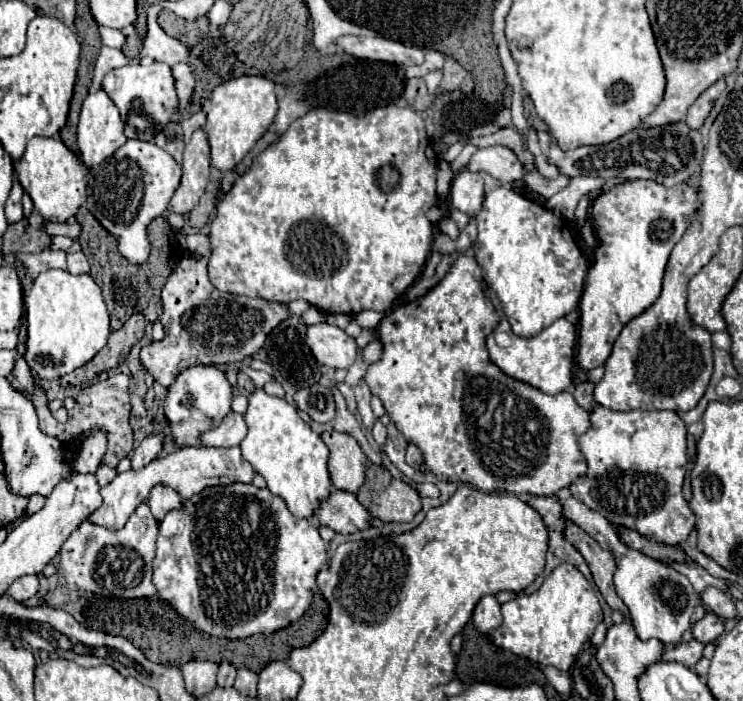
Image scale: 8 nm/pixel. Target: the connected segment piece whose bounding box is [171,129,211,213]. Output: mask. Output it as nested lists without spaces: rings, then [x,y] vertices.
[[[197,129],[185,147],[181,185],[171,199],[171,209],[175,213],[189,213],[197,205],[209,183],[209,169],[211,159],[207,135],[203,129]]]

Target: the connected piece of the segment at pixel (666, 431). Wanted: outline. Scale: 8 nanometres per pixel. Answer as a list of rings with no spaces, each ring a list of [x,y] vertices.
[[[597,405],[591,411],[591,427],[579,437],[579,449],[587,459],[587,473],[577,483],[573,483],[571,495],[585,503],[589,509],[607,517],[609,523],[617,527],[627,527],[641,533],[647,539],[681,545],[691,529],[695,527],[695,515],[689,503],[683,499],[683,479],[687,473],[687,443],[685,443],[685,423],[675,411],[611,411]]]

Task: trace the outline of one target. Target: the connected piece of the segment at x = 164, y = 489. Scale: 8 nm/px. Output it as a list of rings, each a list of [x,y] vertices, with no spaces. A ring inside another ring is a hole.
[[[155,485],[149,493],[147,505],[149,505],[153,517],[157,521],[161,521],[167,511],[177,509],[181,505],[181,495],[175,489],[169,489],[167,485]]]

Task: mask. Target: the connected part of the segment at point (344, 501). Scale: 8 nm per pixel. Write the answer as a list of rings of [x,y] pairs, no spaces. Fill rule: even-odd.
[[[333,489],[329,499],[315,511],[315,519],[319,525],[331,527],[335,533],[349,535],[367,529],[373,515],[357,501],[353,493]]]

